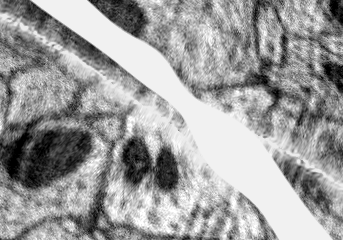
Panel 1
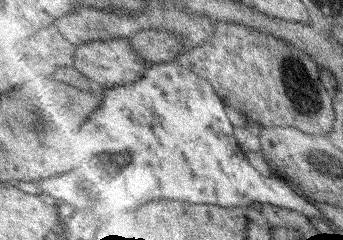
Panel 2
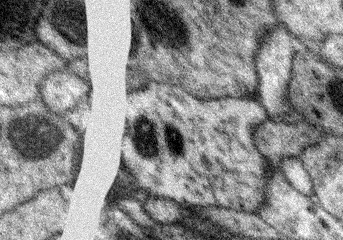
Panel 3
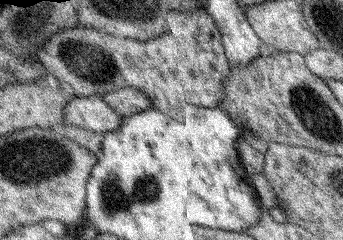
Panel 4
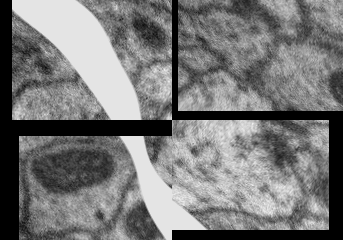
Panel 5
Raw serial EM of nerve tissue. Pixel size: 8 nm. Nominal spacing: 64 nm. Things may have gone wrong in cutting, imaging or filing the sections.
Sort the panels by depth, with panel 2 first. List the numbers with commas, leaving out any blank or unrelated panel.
2, 5, 4, 1, 3

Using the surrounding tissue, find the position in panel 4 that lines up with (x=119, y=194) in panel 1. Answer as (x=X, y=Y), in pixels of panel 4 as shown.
(x=109, y=203)

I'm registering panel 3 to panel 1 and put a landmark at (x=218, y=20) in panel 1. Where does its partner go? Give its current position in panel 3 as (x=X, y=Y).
(x=198, y=42)

